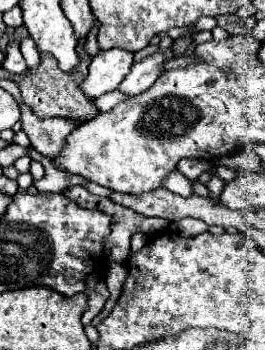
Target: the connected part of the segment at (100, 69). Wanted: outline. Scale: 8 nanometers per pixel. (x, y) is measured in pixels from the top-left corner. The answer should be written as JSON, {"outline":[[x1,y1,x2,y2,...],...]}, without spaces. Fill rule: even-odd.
{"outline":[[109,49,101,51,93,57,89,65,89,75,79,85,85,97,97,99,109,91,115,91,123,77,129,73,133,65,133,53,125,49]]}

